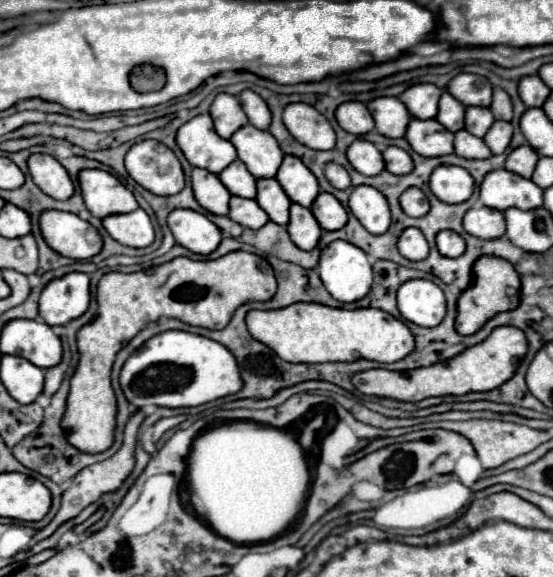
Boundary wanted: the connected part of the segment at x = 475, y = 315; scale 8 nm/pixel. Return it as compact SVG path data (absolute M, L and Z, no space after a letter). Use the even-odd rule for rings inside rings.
M481 256L473 264L473 280L467 290L457 300L457 318L455 318L455 328L459 334L475 334L489 318L493 318L499 312L513 310L519 306L519 294L507 296L507 288L517 288L519 290L519 274L515 272L513 264L497 258L497 256Z

